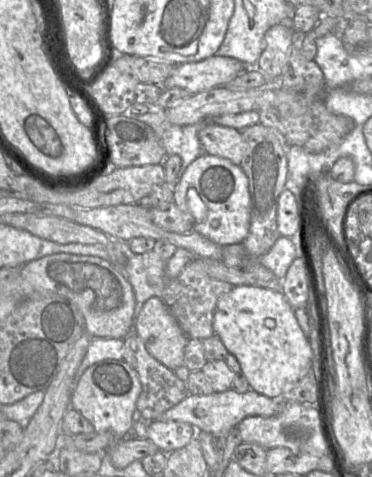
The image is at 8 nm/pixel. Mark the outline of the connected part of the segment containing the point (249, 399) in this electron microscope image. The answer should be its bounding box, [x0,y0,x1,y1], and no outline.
[160,389,282,435]

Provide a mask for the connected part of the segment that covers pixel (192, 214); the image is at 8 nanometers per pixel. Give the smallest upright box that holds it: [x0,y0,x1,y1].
[173,154,251,246]

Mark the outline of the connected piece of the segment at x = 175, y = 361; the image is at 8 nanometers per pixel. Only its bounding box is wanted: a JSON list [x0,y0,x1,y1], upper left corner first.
[135,297,189,371]

